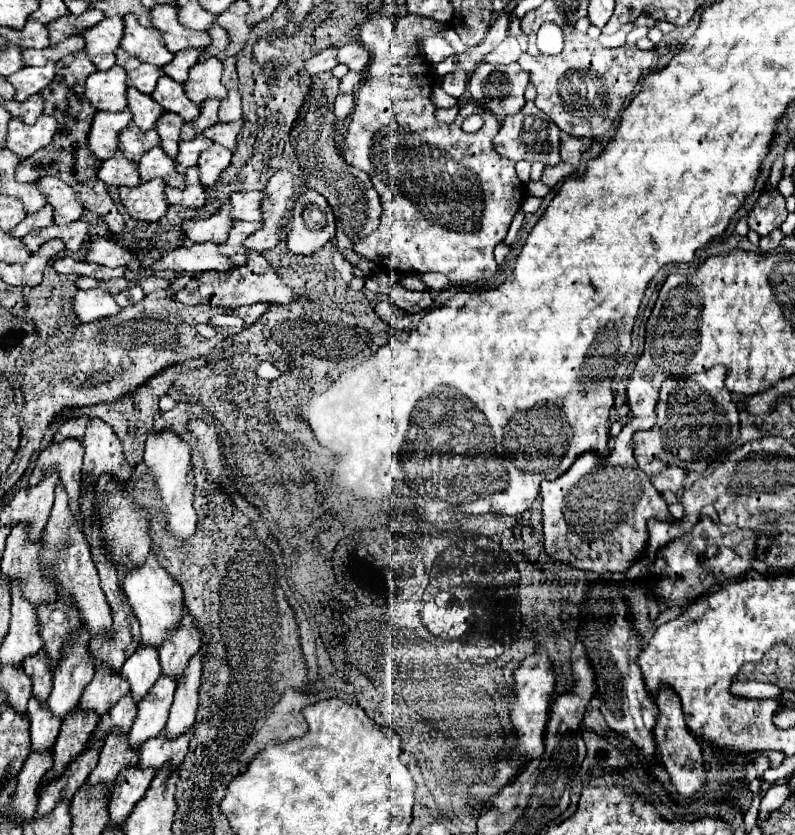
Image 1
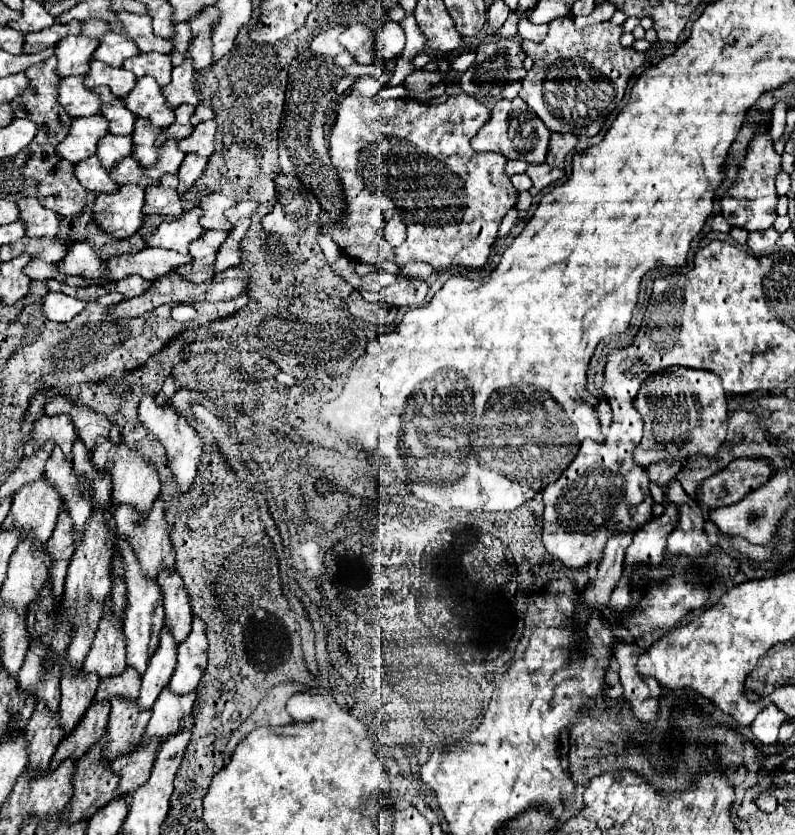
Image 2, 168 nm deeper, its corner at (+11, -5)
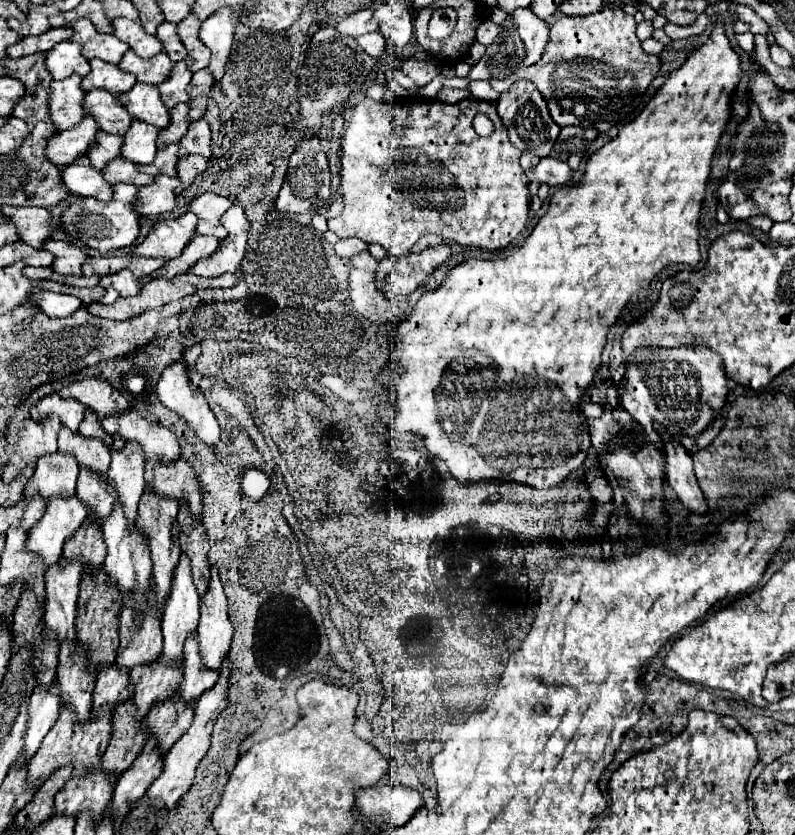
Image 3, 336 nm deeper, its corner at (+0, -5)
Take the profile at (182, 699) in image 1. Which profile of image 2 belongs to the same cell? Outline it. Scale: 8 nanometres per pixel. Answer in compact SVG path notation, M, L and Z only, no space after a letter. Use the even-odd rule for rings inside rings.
M193 617L193 629L189 637L179 645L177 655L177 669L171 677L171 691L177 695L195 691L203 671L207 667L207 637L205 637L205 623L199 617Z

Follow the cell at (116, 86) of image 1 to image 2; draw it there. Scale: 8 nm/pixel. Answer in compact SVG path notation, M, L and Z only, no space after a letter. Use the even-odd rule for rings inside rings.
M83 75L63 77L59 81L57 101L67 111L67 115L73 119L97 115L101 109L101 99L91 89L87 89L83 81L85 81Z

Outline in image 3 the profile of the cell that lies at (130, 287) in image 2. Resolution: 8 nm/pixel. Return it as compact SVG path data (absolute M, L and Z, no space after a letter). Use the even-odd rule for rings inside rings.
M126 269L124 271L120 271L120 273L116 273L116 275L110 275L110 283L112 283L112 287L122 295L122 297L134 297L134 295L138 295L140 293L140 289L142 289L142 281L140 279L136 279L132 273L128 273Z

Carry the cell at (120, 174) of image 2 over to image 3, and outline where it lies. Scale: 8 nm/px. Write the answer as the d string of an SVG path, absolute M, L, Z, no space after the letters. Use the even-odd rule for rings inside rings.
M116 157L110 165L106 165L106 169L102 173L104 173L104 179L110 185L132 183L136 187L142 187L142 185L150 185L154 181L154 175L140 173L138 165L132 163L132 161L128 161L128 159L124 159L124 157Z

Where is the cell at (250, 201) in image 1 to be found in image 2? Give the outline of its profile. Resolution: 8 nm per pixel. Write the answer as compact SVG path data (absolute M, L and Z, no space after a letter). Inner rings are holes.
M211 193L207 197L201 199L199 207L203 209L203 217L201 217L201 227L203 229L221 229L221 231L229 231L231 225L229 221L225 221L225 215L223 211L229 209L235 201L231 201L229 197L225 195L219 195L219 193Z

